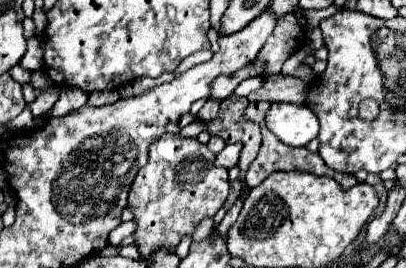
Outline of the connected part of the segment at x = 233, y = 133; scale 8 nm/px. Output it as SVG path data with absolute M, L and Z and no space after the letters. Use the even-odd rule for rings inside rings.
M231 94L223 104L215 120L211 122L191 122L185 128L181 128L181 136L197 138L199 132L211 132L217 130L225 142L243 142L243 152L239 158L239 168L241 168L241 178L247 172L249 164L255 160L259 146L261 146L261 128L255 122L245 120L245 106L249 106L247 98Z

